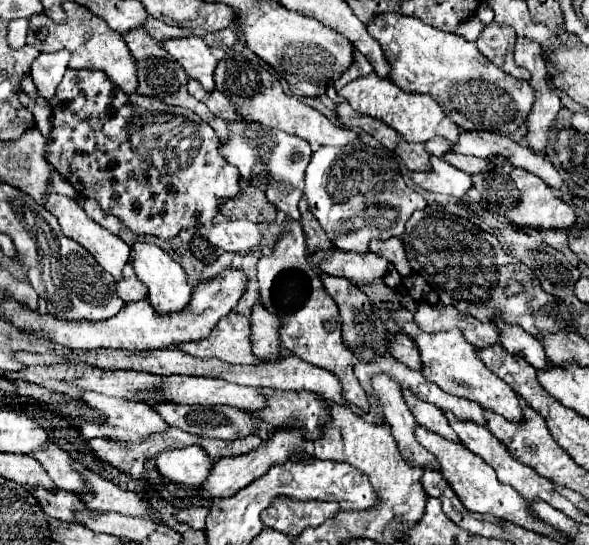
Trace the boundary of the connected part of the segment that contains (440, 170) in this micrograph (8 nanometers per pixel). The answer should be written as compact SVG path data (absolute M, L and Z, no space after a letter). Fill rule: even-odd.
M432 156L430 158L430 172L414 172L412 180L430 190L430 192L438 192L438 194L450 194L456 198L466 196L466 192L474 186L472 184L472 176L468 172L462 172L454 166L450 166L446 160Z

